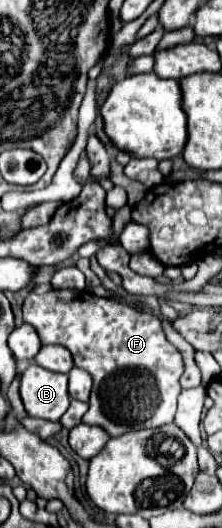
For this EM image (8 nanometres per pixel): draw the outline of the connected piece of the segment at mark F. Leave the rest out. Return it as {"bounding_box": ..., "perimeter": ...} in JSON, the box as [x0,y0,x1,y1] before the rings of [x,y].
{"bounding_box":[22,290,184,436],"perimeter":[[[50,290],[44,296],[32,292],[24,300],[22,312],[24,322],[36,328],[42,344],[60,344],[68,348],[74,356],[74,364],[92,376],[94,390],[90,394],[90,410],[82,418],[84,424],[96,424],[110,436],[122,436],[128,430],[156,428],[174,420],[176,398],[182,390],[180,376],[184,374],[184,360],[178,348],[166,340],[158,316],[132,312],[126,304],[98,298],[86,290]]]}

